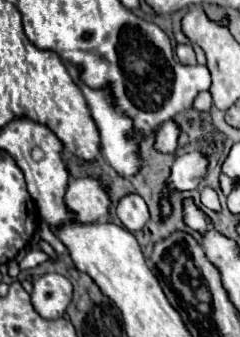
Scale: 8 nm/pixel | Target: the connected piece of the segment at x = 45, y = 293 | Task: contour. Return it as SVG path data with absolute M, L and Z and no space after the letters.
M43 274L33 282L31 304L35 304L35 312L47 320L57 320L65 314L71 302L73 286L61 274Z

